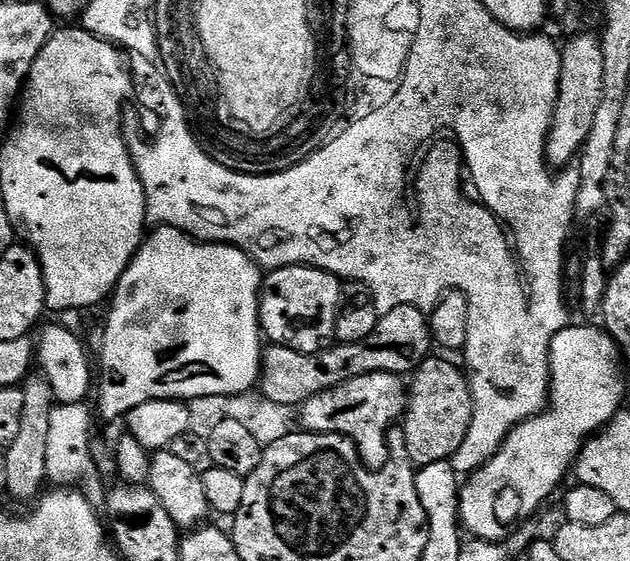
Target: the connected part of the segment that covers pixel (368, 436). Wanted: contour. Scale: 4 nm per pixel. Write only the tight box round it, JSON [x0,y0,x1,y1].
[298,372,409,470]

